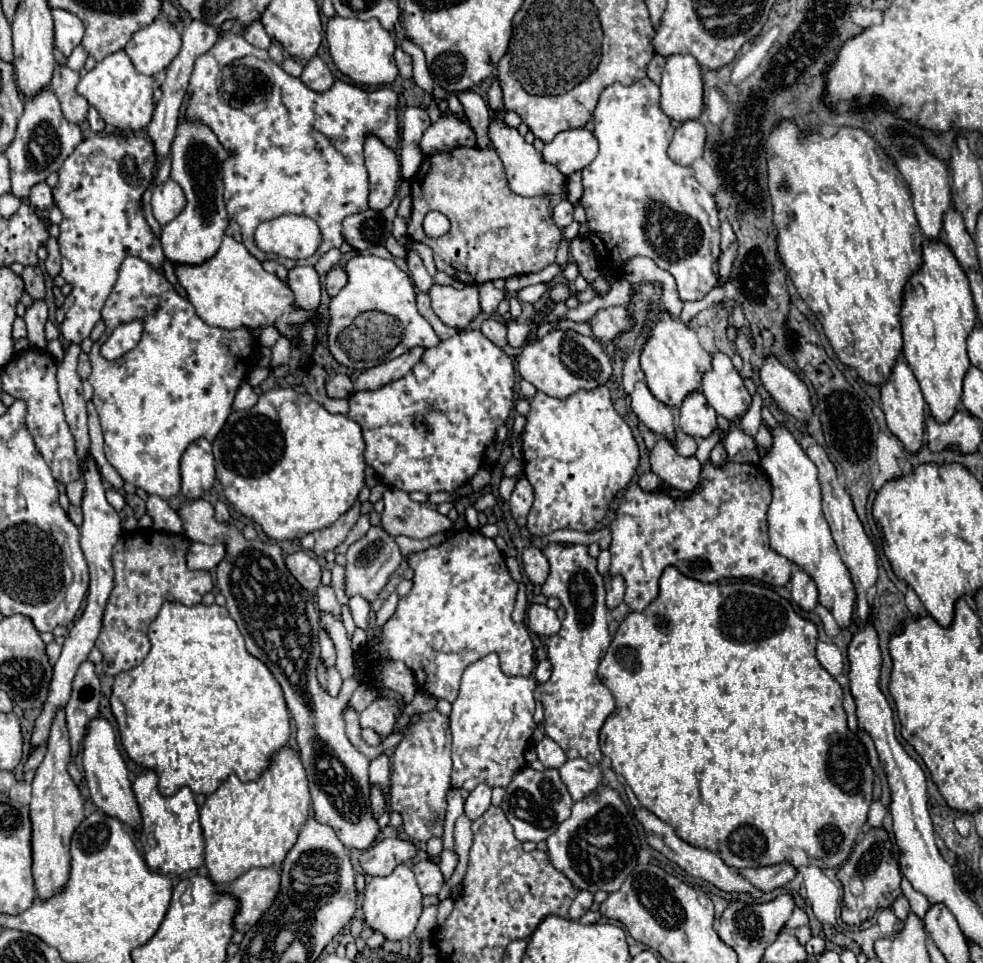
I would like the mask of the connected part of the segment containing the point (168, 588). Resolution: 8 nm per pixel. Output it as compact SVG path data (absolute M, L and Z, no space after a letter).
M152 528L148 530L134 530L132 534L126 534L118 540L118 544L112 550L112 566L114 566L114 590L108 598L104 620L102 620L102 630L96 640L98 650L104 654L104 672L106 674L120 674L124 670L132 670L138 666L144 656L150 652L150 642L148 642L148 626L156 618L160 606L170 600L170 602L180 602L184 606L194 606L202 602L202 596L212 590L212 576L206 570L192 572L186 568L186 554L188 554L188 544L190 540L182 534L168 534L168 532L156 532Z

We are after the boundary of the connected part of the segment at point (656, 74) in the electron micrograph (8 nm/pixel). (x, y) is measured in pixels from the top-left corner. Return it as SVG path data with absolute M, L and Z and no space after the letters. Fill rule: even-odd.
M656 54L656 56L650 60L650 64L648 64L648 78L650 78L652 82L660 84L660 74L662 74L662 70L664 70L664 64L666 64L666 58L660 56L660 54Z

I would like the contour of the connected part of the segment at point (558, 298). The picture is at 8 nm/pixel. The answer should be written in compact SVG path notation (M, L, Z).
M554 284L554 286L550 288L550 300L552 300L552 302L564 302L568 296L572 296L572 292L570 292L568 286L564 286L564 284Z

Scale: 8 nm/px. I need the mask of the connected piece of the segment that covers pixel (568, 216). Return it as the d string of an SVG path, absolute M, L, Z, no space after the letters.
M566 198L560 200L560 202L552 208L552 218L554 218L554 224L556 224L558 228L566 228L566 226L574 220L572 214L574 214L574 206L572 206L572 202L568 202Z

